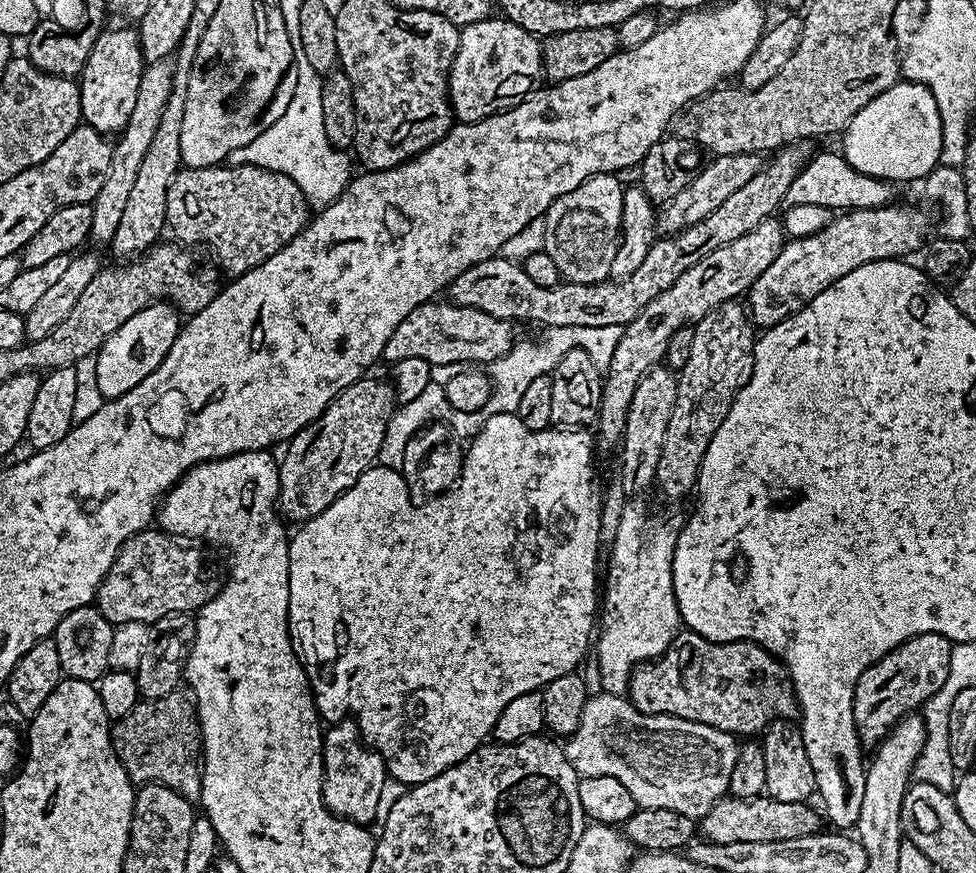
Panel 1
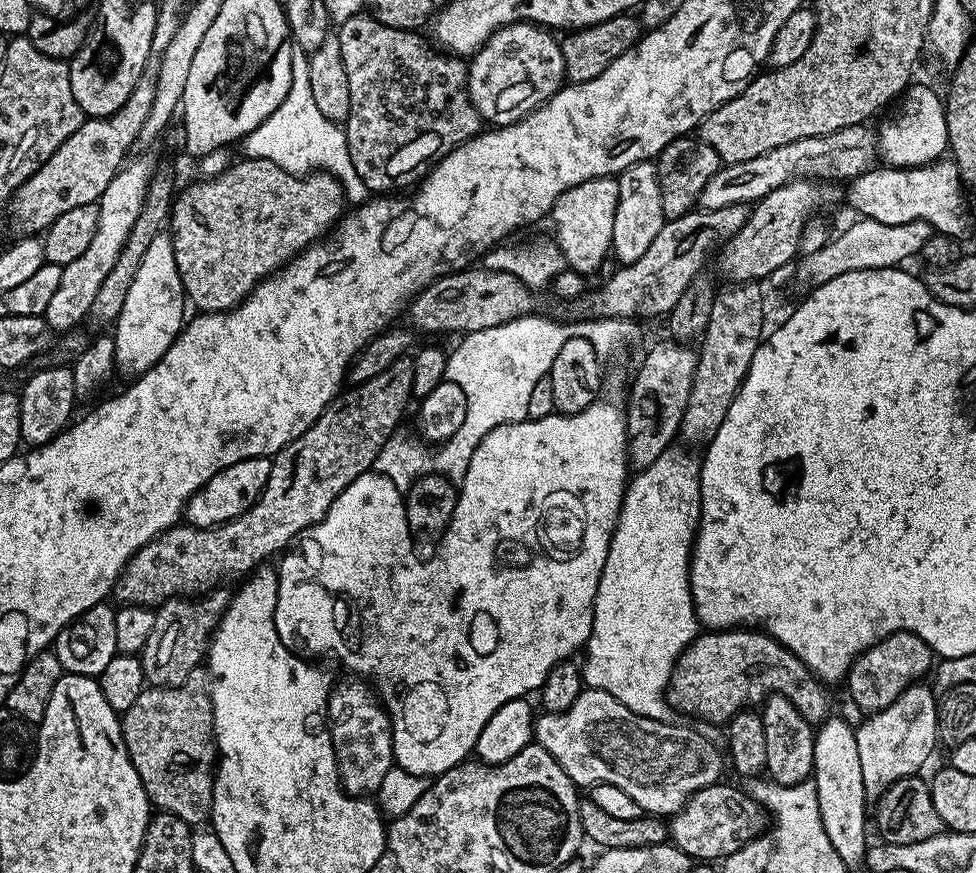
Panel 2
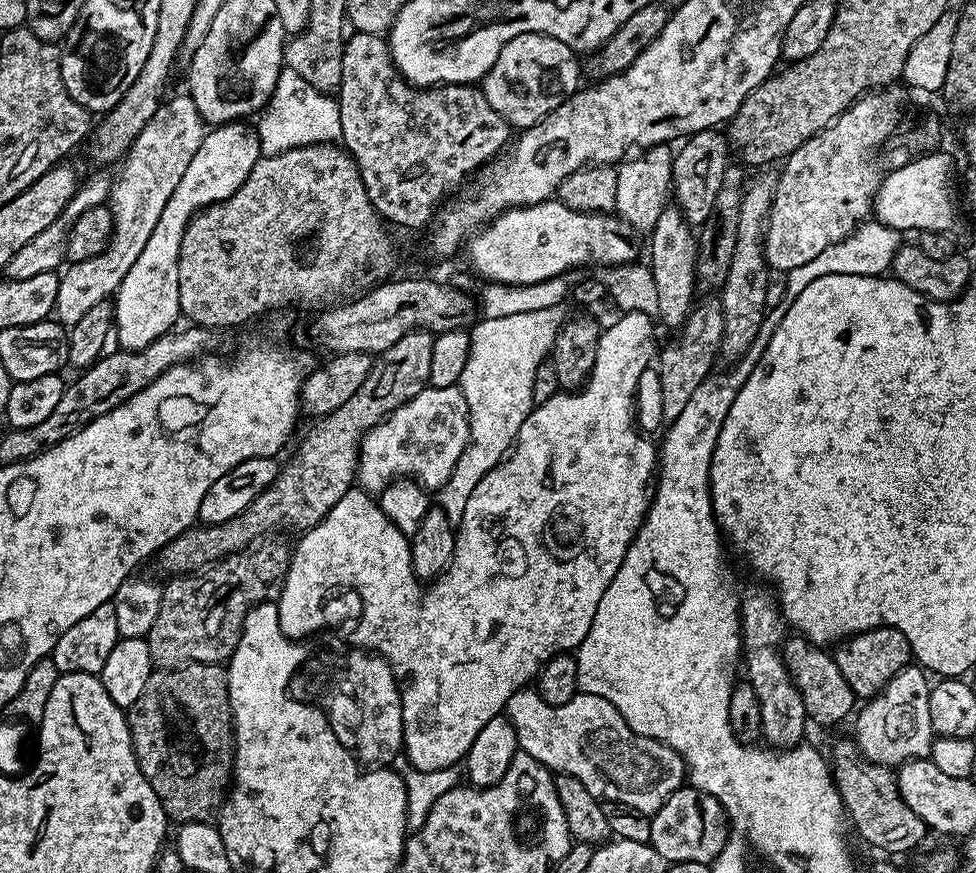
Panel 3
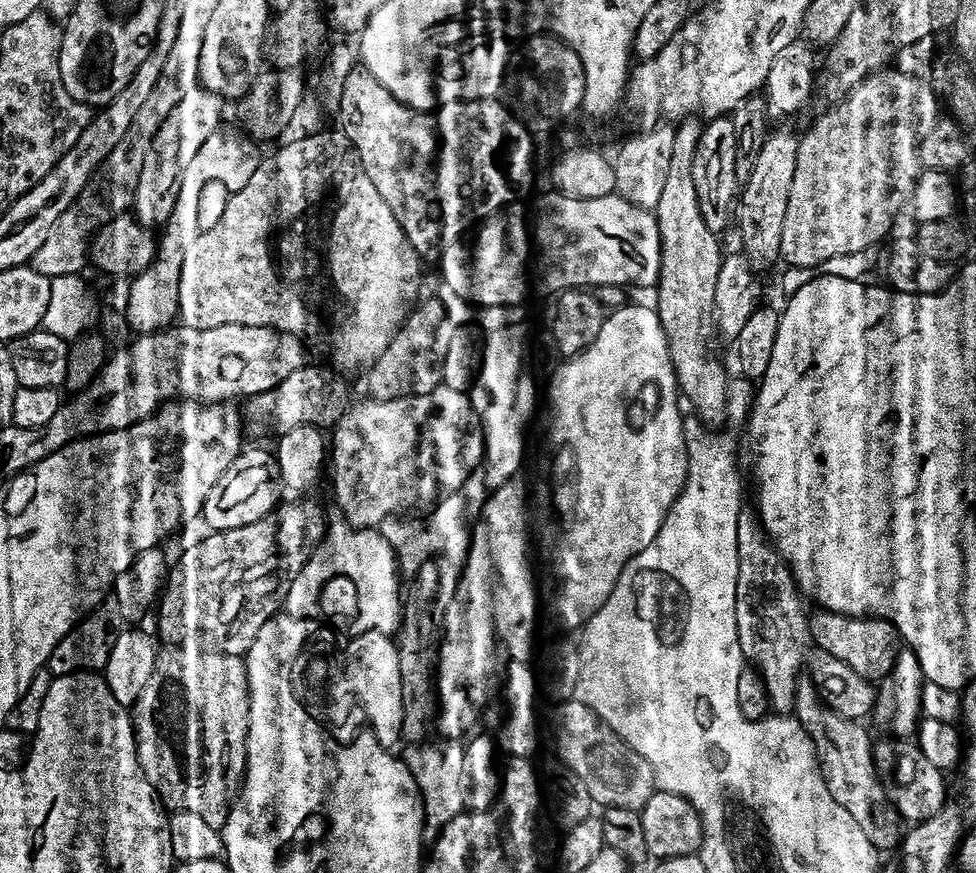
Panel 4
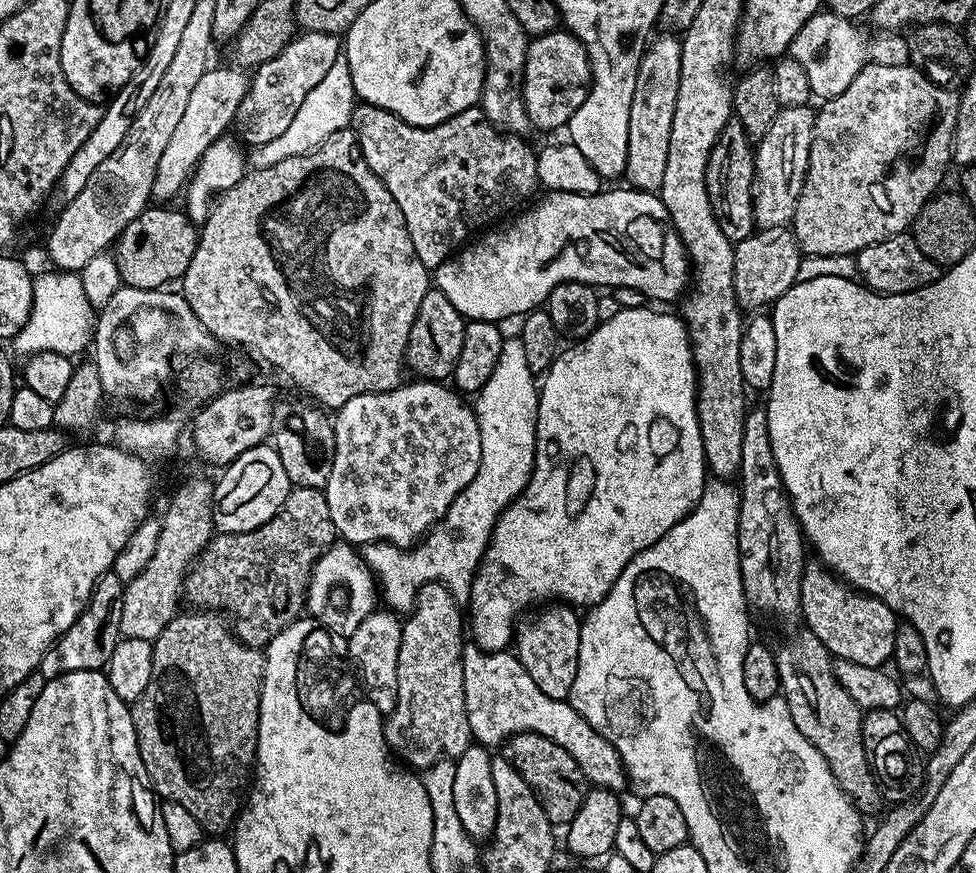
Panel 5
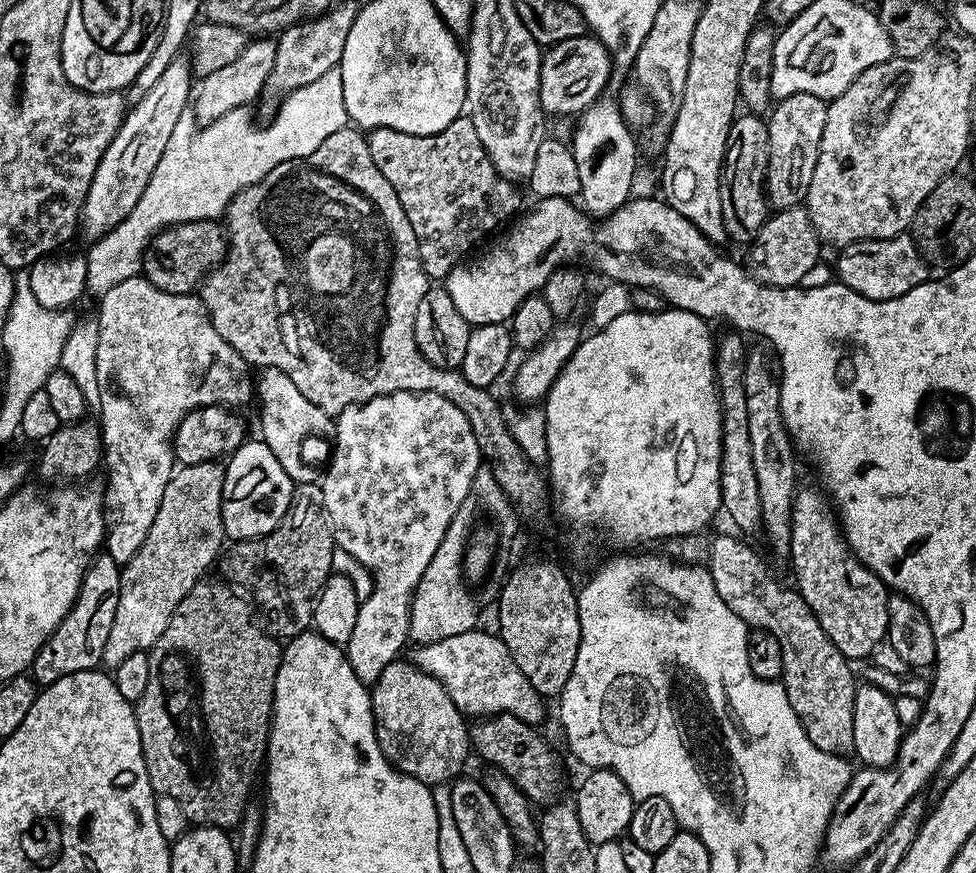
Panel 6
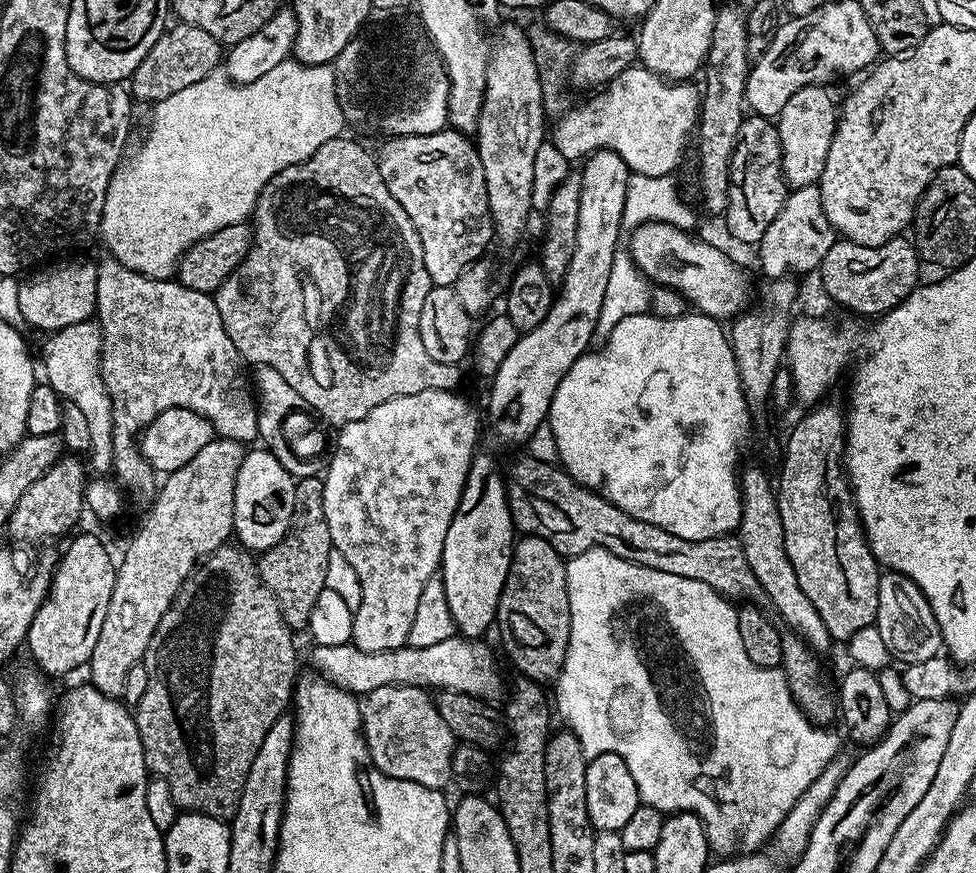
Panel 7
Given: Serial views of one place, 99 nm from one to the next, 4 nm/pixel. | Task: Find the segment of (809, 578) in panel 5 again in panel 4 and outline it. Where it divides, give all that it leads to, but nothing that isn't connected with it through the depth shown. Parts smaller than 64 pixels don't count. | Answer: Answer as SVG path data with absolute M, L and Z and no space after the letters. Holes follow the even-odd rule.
M816 610L809 615L808 629L815 647L826 650L826 654L834 654L834 658L846 662L850 670L873 682L883 680L891 672L902 647L900 633L888 620Z

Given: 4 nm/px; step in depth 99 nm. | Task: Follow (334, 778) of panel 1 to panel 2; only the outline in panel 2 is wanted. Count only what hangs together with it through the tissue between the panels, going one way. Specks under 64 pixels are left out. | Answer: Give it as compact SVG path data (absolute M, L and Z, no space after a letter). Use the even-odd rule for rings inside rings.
M348 678L345 684L340 684L331 689L328 702L328 728L332 732L332 745L336 755L336 765L340 775L340 785L350 796L361 798L371 797L379 793L382 778L394 767L392 759L392 723L388 711L374 695L373 689L363 679Z

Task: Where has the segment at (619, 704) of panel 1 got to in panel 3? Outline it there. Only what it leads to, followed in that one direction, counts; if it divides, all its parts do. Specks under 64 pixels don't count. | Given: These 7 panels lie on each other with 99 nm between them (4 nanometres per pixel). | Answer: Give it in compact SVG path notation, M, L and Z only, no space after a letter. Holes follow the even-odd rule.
M521 690L509 698L506 715L516 731L519 751L530 754L553 773L578 778L601 802L613 800L651 814L685 783L684 757L668 744L630 730L626 718L598 694L577 691L570 702L550 706L535 690Z

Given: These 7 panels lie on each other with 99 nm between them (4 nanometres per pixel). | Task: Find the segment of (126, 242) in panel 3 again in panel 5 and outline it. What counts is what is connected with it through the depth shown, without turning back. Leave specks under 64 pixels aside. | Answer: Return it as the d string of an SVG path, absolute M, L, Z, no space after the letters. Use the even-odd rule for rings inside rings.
M235 66L227 67L209 67L208 72L198 78L198 86L194 86L194 91L190 94L190 103L179 119L174 134L170 134L170 142L166 142L162 158L158 158L158 168L152 186L152 194L157 201L168 202L179 190L181 193L192 173L196 171L196 164L204 151L227 133L224 131L233 127L235 112L249 88L250 76L247 71Z

